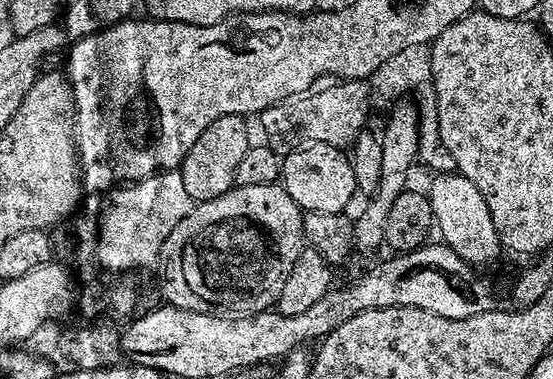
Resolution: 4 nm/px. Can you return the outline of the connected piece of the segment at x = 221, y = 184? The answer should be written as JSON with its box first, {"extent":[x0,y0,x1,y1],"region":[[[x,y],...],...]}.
{"extent":[180,114,252,204],"region":[[[241,114],[220,116],[212,120],[212,124],[200,132],[200,140],[188,148],[188,156],[184,156],[180,167],[180,186],[194,204],[216,200],[216,196],[224,196],[224,192],[235,186],[236,167],[252,144],[246,122],[247,119]]]}

